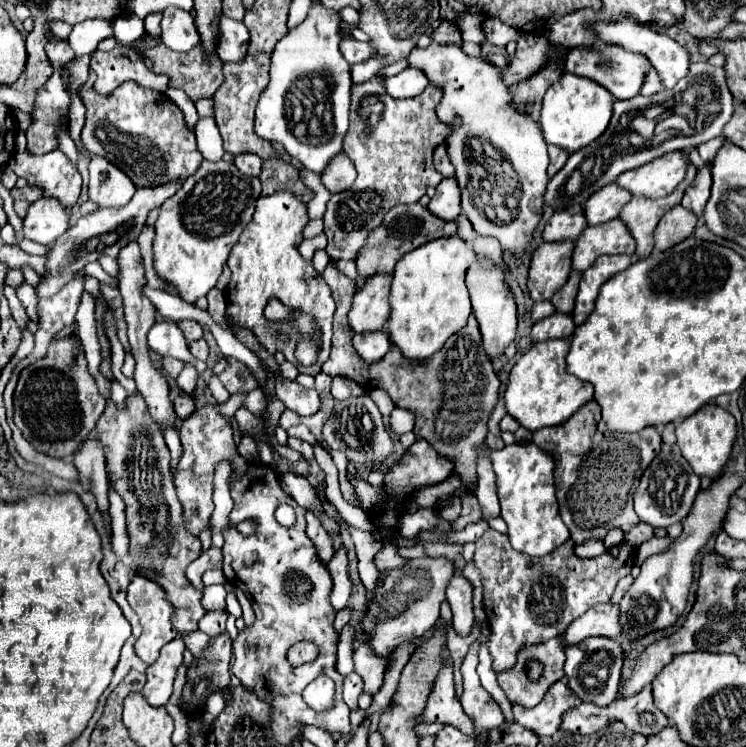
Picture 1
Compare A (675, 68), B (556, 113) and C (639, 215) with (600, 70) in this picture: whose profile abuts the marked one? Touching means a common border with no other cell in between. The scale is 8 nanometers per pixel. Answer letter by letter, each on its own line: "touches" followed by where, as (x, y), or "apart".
A: touches (629, 51)
B: touches (594, 80)
C: apart

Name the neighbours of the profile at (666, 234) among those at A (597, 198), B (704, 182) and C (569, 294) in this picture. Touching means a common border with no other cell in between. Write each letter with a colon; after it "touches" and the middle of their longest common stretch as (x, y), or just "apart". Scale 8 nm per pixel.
A: apart
B: touches (690, 210)
C: apart

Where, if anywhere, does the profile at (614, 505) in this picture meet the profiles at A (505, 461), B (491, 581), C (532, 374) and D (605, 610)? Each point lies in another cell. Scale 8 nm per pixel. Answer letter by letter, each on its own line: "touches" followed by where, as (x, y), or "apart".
A: touches (555, 485)
B: touches (633, 526)
C: touches (566, 419)
D: apart

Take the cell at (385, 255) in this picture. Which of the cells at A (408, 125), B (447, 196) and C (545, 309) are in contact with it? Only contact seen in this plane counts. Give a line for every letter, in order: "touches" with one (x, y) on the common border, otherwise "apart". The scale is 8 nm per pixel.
A: touches (381, 224)
B: touches (438, 217)
C: apart

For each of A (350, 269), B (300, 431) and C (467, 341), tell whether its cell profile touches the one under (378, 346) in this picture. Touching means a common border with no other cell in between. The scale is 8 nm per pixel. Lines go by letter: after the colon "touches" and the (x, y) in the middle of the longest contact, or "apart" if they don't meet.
A: apart
B: apart
C: touches (363, 358)

